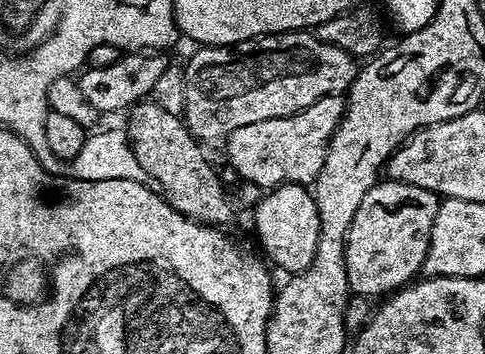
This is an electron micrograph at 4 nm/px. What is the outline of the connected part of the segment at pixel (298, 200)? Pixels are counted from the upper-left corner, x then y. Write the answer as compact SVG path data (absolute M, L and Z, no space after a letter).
M283 184L268 190L252 213L257 237L265 248L264 256L274 266L277 264L285 275L302 273L311 267L311 259L315 259L315 247L319 243L319 211L316 199L306 186Z

